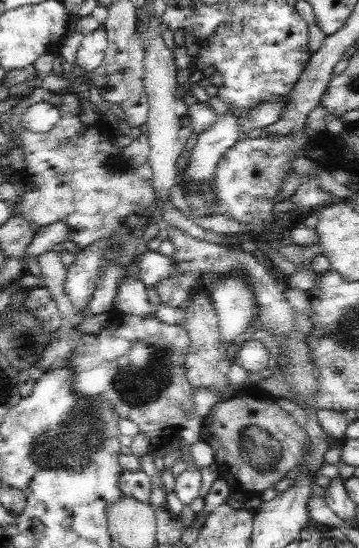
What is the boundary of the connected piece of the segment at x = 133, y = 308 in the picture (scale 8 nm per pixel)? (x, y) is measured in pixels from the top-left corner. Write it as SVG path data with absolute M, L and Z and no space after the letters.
M127 275L118 285L113 307L128 315L156 317L156 306L150 302L148 290L149 287L144 282Z

